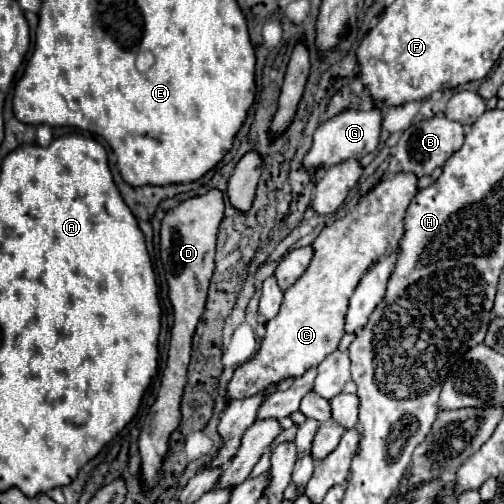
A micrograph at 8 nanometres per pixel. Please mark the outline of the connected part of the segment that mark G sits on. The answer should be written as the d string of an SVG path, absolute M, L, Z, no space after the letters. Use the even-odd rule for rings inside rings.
M374 107L370 111L360 111L360 109L342 111L316 129L312 147L302 159L302 167L306 171L314 173L318 169L328 169L332 165L338 165L348 159L360 159L378 147L380 131L382 131L382 113L378 107Z

